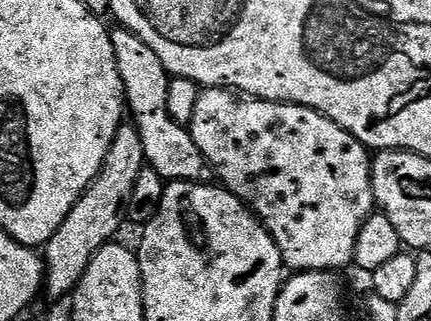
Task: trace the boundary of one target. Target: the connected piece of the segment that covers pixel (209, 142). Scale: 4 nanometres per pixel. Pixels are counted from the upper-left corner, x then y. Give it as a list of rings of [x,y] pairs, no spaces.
[[[209,87],[199,95],[199,103],[195,103],[195,115],[187,127],[189,134],[195,139],[195,147],[205,156],[210,170],[216,180],[230,193],[244,201],[265,223],[265,230],[275,239],[281,252],[284,268],[299,273],[328,273],[342,271],[353,265],[355,255],[355,239],[359,239],[359,231],[363,223],[375,212],[373,199],[373,166],[370,150],[362,145],[343,127],[339,127],[329,117],[324,117],[319,111],[307,108],[306,105],[290,105],[283,101],[262,101],[260,99],[242,99],[236,92],[225,87]]]

